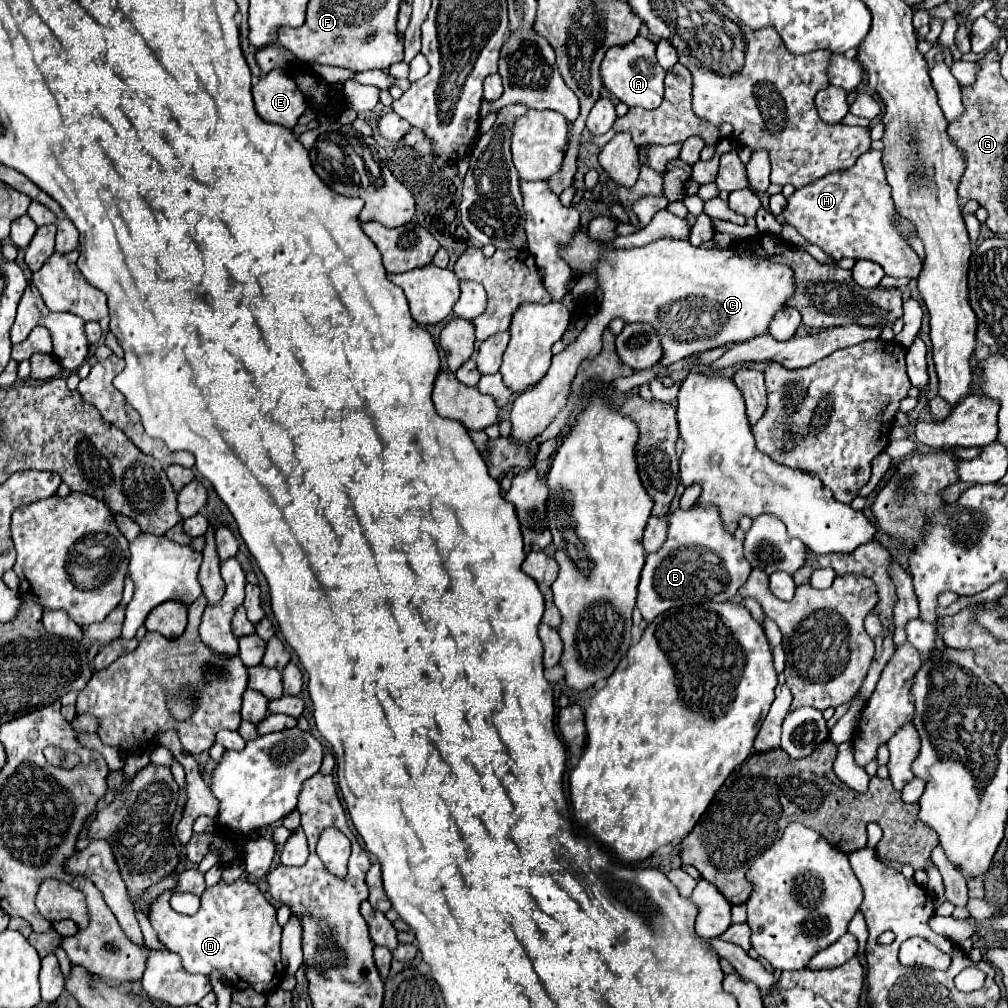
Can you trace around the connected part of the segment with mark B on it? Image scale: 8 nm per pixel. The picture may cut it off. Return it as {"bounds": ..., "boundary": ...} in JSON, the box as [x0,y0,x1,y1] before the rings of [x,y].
{"bounds":[637,505,751,621],"boundary":[[[693,505],[689,509],[675,507],[669,515],[667,539],[661,545],[661,551],[647,555],[637,607],[645,621],[653,621],[657,615],[693,603],[723,603],[729,601],[739,587],[747,581],[751,573],[751,563],[743,555],[743,541],[737,541],[721,523],[721,515],[713,505]]]}

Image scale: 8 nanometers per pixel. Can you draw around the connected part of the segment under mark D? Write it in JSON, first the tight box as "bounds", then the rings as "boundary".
{"bounds":[149,879,286,994],"boundary":[[[239,879],[231,885],[219,881],[215,887],[205,889],[205,893],[201,895],[201,907],[195,915],[181,915],[177,911],[173,911],[170,906],[171,890],[166,890],[151,905],[149,909],[149,921],[159,937],[159,941],[169,949],[175,951],[181,961],[183,967],[189,973],[201,973],[207,975],[213,969],[219,969],[233,987],[240,989],[253,988],[258,993],[266,994],[275,987],[273,981],[282,981],[285,977],[286,970],[281,963],[281,925],[277,923],[277,909],[265,899],[265,895],[259,891],[257,885]]]}

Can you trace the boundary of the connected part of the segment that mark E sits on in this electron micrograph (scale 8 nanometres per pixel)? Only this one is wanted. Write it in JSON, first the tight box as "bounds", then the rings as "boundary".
{"bounds":[253,69,307,129],"boundary":[[[273,69],[261,77],[261,81],[253,85],[253,99],[257,113],[265,121],[289,129],[293,129],[307,109],[307,99],[283,69]]]}

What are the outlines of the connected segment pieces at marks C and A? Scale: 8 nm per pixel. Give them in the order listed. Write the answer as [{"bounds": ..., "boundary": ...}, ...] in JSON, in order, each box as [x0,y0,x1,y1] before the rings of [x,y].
[{"bounds":[511,231,797,443],"boundary":[[[577,231],[575,239],[565,247],[563,259],[573,271],[585,271],[585,267],[589,267],[587,271],[597,269],[597,285],[603,289],[603,301],[579,337],[559,355],[553,355],[545,377],[513,401],[511,437],[521,443],[537,437],[565,409],[581,361],[593,359],[601,351],[601,335],[613,319],[649,323],[657,329],[663,347],[663,357],[657,365],[667,367],[689,355],[767,333],[773,315],[787,307],[797,289],[789,265],[773,263],[749,249],[693,247],[689,241],[677,239],[659,239],[633,249],[601,251],[599,241]]]},{"bounds":[601,37,665,109],"boundary":[[[635,37],[625,47],[611,47],[605,53],[605,59],[601,63],[601,77],[607,91],[627,103],[629,107],[643,107],[643,109],[655,109],[661,105],[663,91],[665,91],[665,71],[655,59],[655,43],[651,43],[645,37]]]}]

